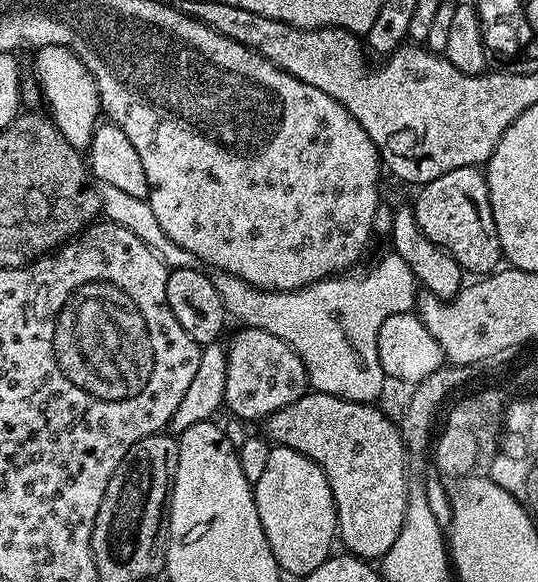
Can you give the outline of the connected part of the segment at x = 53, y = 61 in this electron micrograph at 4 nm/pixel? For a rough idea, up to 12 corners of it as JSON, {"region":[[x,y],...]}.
{"region":[[45,45],[35,73],[49,116],[74,149],[101,121],[95,76],[64,45]]}

